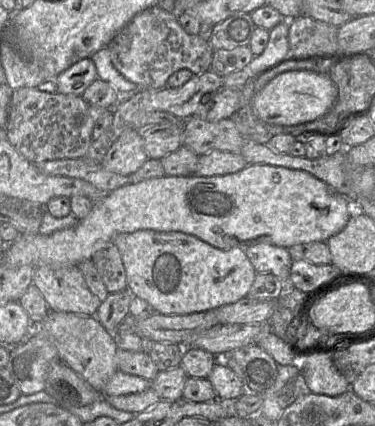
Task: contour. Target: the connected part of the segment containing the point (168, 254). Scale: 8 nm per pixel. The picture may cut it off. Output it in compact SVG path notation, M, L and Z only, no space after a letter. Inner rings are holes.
M181 232L122 233L114 244L123 260L127 289L164 315L188 315L233 304L247 297L257 274L243 248L221 250Z

